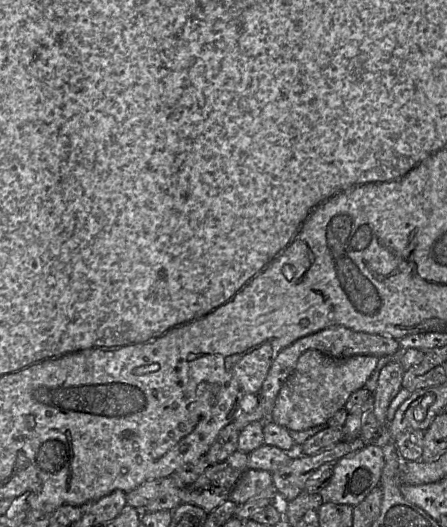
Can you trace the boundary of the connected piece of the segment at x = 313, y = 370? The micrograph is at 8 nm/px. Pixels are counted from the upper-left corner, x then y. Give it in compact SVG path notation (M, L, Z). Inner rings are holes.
M306 350L299 356L294 370L281 386L269 420L295 431L325 424L338 410L344 408L353 392L365 386L377 363L378 358L371 355L332 358L319 350Z

